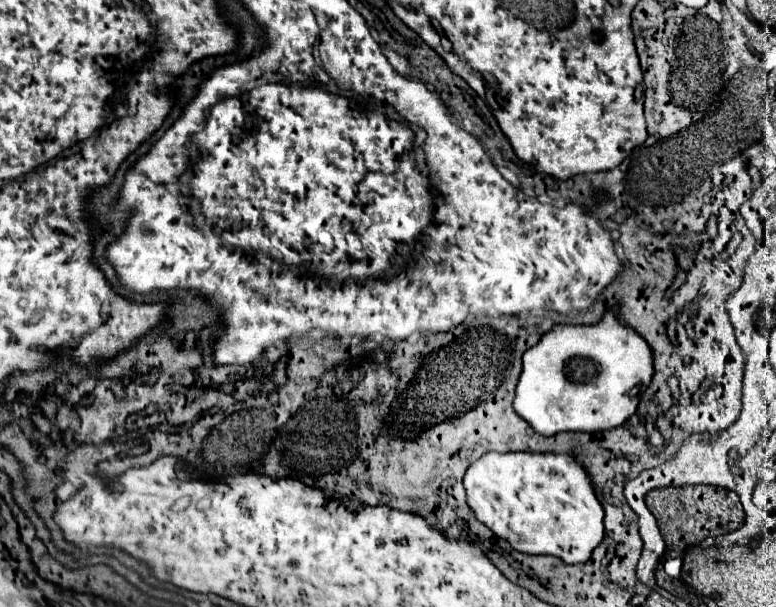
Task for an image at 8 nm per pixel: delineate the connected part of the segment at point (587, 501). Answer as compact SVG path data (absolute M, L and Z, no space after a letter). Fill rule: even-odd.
M487 452L483 454L467 472L463 478L465 490L467 490L467 504L471 506L471 510L475 512L475 516L497 536L507 540L515 550L519 552L527 552L527 554L551 554L561 558L563 562L569 564L577 564L577 562L587 562L587 558L591 556L593 548L599 546L599 542L603 540L603 506L599 504L595 490L591 488L591 478L587 478L587 472L583 472L583 466L579 466L579 462L575 462L575 454L555 454L555 452Z

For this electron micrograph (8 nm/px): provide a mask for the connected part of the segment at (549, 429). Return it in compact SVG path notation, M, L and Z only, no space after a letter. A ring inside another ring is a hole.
M619 306L603 314L597 324L569 326L555 324L543 338L523 354L523 372L517 384L515 412L525 418L539 434L553 436L557 432L595 432L621 426L635 414L639 396L653 376L653 354L647 342L619 318Z

